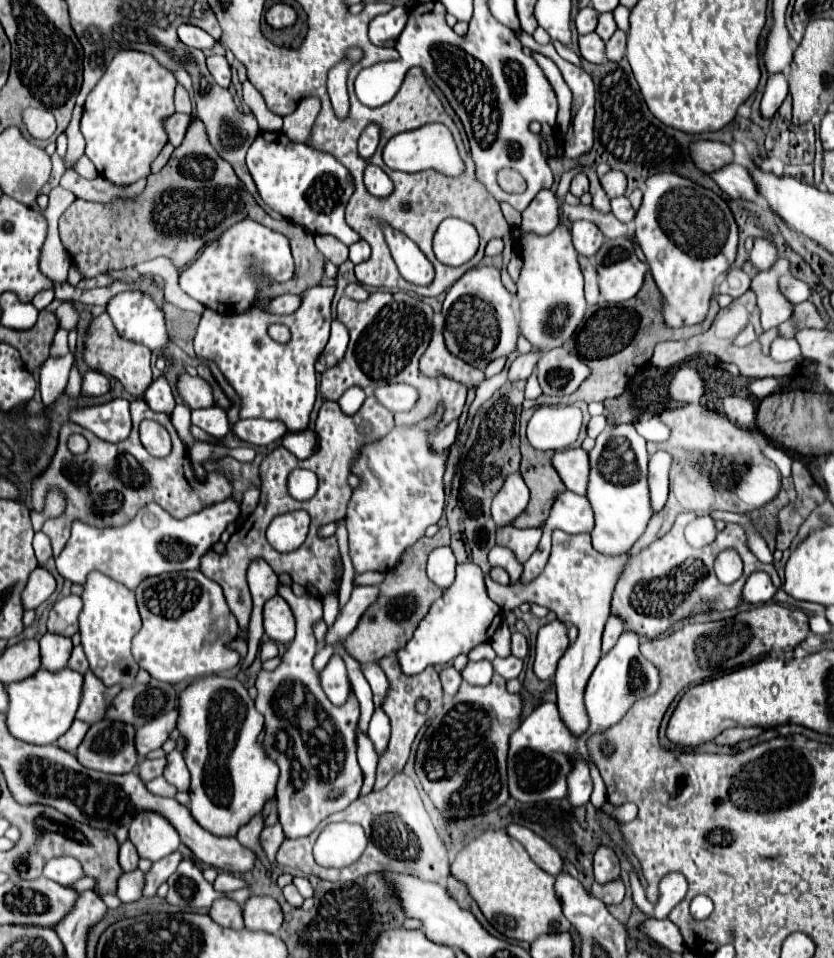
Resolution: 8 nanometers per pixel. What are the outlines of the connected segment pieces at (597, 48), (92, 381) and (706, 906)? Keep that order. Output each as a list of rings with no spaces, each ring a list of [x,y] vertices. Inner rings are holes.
[[[585,34],[585,36],[579,36],[579,50],[581,50],[581,56],[589,62],[605,62],[607,56],[605,56],[605,42],[595,34]]]
[[[87,372],[85,378],[83,378],[83,394],[89,394],[89,396],[99,396],[99,394],[105,394],[109,392],[111,384],[109,384],[109,378],[107,376],[101,376],[97,372]]]
[[[695,896],[691,902],[691,916],[695,920],[703,920],[713,912],[713,902],[707,896]]]

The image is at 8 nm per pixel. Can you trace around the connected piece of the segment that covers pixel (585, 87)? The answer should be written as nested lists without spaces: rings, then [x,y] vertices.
[[[527,38],[527,42],[529,42],[527,46],[529,46],[533,52],[543,54],[543,56],[551,58],[551,60],[557,64],[557,68],[563,72],[563,80],[567,82],[567,86],[569,86],[571,92],[573,92],[573,104],[571,104],[571,116],[573,116],[573,118],[571,118],[571,132],[567,132],[567,140],[563,140],[563,150],[565,150],[565,156],[577,158],[577,156],[589,152],[591,146],[593,146],[593,120],[595,120],[595,86],[593,86],[593,80],[591,80],[591,76],[589,76],[583,68],[579,68],[579,66],[575,66],[575,64],[563,60],[563,58],[557,54],[557,50],[555,50],[555,46],[553,46],[551,42],[545,44],[545,46],[537,44],[533,38]]]

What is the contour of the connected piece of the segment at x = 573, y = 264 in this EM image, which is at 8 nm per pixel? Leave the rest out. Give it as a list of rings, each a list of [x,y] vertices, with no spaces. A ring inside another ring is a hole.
[[[561,222],[551,234],[531,236],[531,232],[523,232],[517,226],[513,228],[513,242],[523,260],[521,276],[517,280],[521,334],[539,352],[563,346],[583,324],[587,308],[583,296],[583,274],[577,260],[579,254],[571,244],[571,230]]]

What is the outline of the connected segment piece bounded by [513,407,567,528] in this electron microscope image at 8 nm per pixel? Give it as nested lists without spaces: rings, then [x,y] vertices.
[[[536,408],[524,409],[520,416],[520,451],[521,451],[521,462],[520,472],[525,484],[529,486],[531,490],[531,500],[529,500],[529,506],[525,508],[525,512],[513,522],[517,528],[541,528],[551,512],[551,504],[555,500],[555,496],[559,496],[559,492],[565,492],[565,484],[563,480],[559,480],[559,475],[555,468],[551,465],[552,451],[540,451],[535,450],[529,443],[526,436],[527,420],[530,420],[534,414]]]

